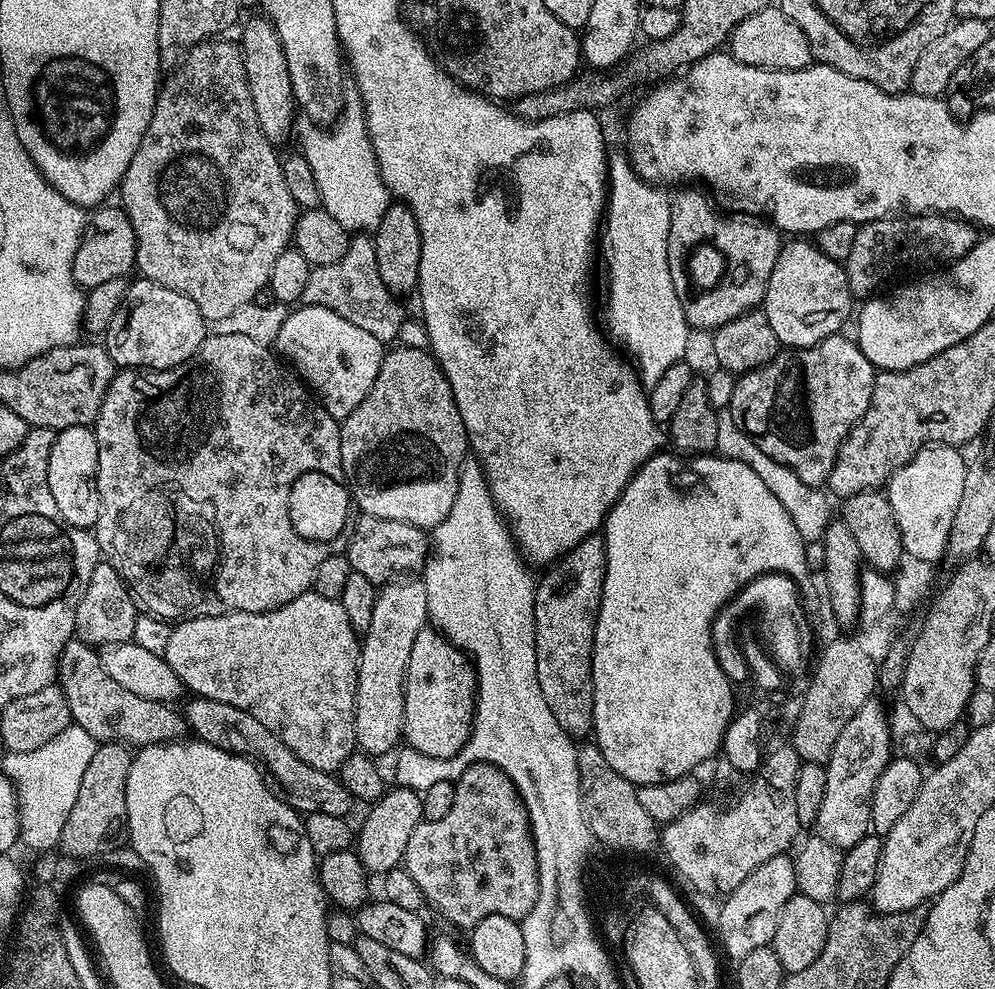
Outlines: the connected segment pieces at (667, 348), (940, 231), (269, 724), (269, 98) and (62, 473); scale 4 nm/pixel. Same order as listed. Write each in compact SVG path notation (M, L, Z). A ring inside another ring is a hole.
M620 154L620 156L613 155L608 161L608 191L606 193L606 211L602 217L602 256L604 252L604 260L608 263L608 328L607 331L612 331L611 339L629 357L636 356L634 359L634 367L640 377L641 384L650 386L654 382L658 382L658 378L662 378L662 374L666 374L666 370L670 370L670 366L681 363L685 359L684 356L688 352L688 335L690 329L686 322L686 314L682 302L678 298L678 294L674 290L674 282L670 278L670 262L668 261L668 235L670 234L670 210L672 209L670 203L670 196L663 187L650 184L643 180L638 173L632 168L632 161L628 159L627 155Z
M908 214L903 218L885 218L872 220L868 224L857 227L854 236L854 247L850 250L850 258L843 261L844 273L848 279L848 285L853 297L868 298L877 291L879 284L895 278L899 272L908 272L912 264L928 264L931 260L937 260L937 265L947 266L952 261L962 258L976 245L978 232L973 225L951 214Z
M309 590L294 598L294 602L286 602L269 612L223 612L221 616L181 620L173 627L162 655L189 693L246 710L250 718L258 718L270 734L286 742L302 762L336 774L342 762L358 748L356 683L361 643L339 600L324 598Z
M259 14L260 16L252 16L248 21L245 19L243 21L244 29L240 32L240 37L238 37L238 43L240 45L240 53L244 59L244 65L246 66L246 82L250 86L250 98L254 102L254 114L258 114L258 126L262 126L262 134L266 134L266 138L269 140L273 146L280 146L280 143L287 138L288 135L293 135L294 132L294 120L292 124L292 115L297 115L298 105L296 99L294 98L294 90L292 89L292 83L290 82L290 70L286 66L286 54L282 50L282 42L278 38L278 30L272 25L271 20L268 19L267 15Z
M89 425L70 426L57 431L54 446L50 450L50 466L48 467L48 481L50 494L54 494L54 506L58 506L58 514L70 526L95 529L100 513L100 495L96 489L96 471L98 470L98 438Z

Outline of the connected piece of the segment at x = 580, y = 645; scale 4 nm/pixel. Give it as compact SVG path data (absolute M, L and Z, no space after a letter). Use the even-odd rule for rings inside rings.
M603 535L587 536L578 542L570 551L552 561L543 569L544 577L539 577L536 586L536 597L534 598L534 618L536 619L536 665L538 666L538 686L542 690L542 698L546 698L546 706L550 706L550 711L554 718L558 718L558 726L566 730L566 734L573 738L584 738L580 736L589 735L592 732L594 722L594 682L592 681L592 651L594 650L594 630L596 629L596 619L600 609L600 599L602 598L602 586L606 578L606 546Z

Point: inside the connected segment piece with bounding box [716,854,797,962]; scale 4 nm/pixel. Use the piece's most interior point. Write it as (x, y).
(748, 919)

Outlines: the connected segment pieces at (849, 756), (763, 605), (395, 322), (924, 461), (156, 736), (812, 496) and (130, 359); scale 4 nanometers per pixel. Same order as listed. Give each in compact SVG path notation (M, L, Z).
M873 698L846 722L846 730L838 734L838 742L834 742L834 754L830 754L826 765L826 795L822 798L822 810L818 810L814 825L815 835L826 838L826 842L834 842L834 846L845 850L853 848L862 842L864 836L869 835L872 819L870 818L870 804L874 798L874 786L886 770L889 760L894 756L894 736L888 729L888 720L884 717L884 708L879 704L879 699Z
M768 573L751 581L733 596L732 600L721 608L715 622L712 623L712 648L718 658L718 664L729 681L739 684L749 677L748 667L741 645L735 641L731 645L728 639L735 639L735 631L728 628L728 616L735 622L741 621L750 610L758 611L761 641L764 643L777 669L785 677L800 676L807 673L812 662L812 630L808 624L806 610L796 583L786 575Z
M368 234L353 235L348 241L346 254L342 254L338 262L313 267L306 290L302 290L302 301L310 306L334 310L334 314L342 314L346 322L354 322L354 326L374 334L374 338L381 342L395 341L406 319L404 308L400 305L403 304L401 297L395 296L386 282L382 282L382 274L378 274L376 248L372 244L372 236Z
M930 444L920 448L914 458L897 468L895 474L888 477L886 495L890 502L890 510L894 510L894 522L898 522L898 534L902 538L905 553L915 558L939 562L945 559L950 538L950 525L954 522L954 513L958 511L958 502L962 498L962 486L966 482L966 470L969 465L959 447L950 444Z
M73 638L66 642L56 663L56 680L62 694L66 694L72 724L86 730L97 742L124 744L139 750L148 744L170 744L188 732L188 723L172 704L138 698L138 694L118 686L100 665L93 645L81 640Z
M726 410L721 411L718 415L716 452L725 456L727 460L742 462L742 466L750 466L750 470L754 470L754 474L758 474L758 478L762 478L762 482L766 482L770 494L774 494L774 498L778 498L778 502L782 502L786 514L790 514L790 519L794 521L798 534L802 534L805 542L824 539L826 530L834 519L832 504L828 501L824 490L815 484L802 482L802 478L798 478L798 474L794 474L794 470L774 462L774 458L770 458L770 454L762 454L762 450L758 450L758 446L754 446L754 442L750 442L750 438L746 438L746 434L742 430L738 430L734 418Z
M143 278L133 279L128 285L128 292L114 314L102 343L108 349L110 358L121 369L138 368L155 370L173 368L186 358L190 358L203 342L206 335L206 321L186 294L158 286L158 282Z

